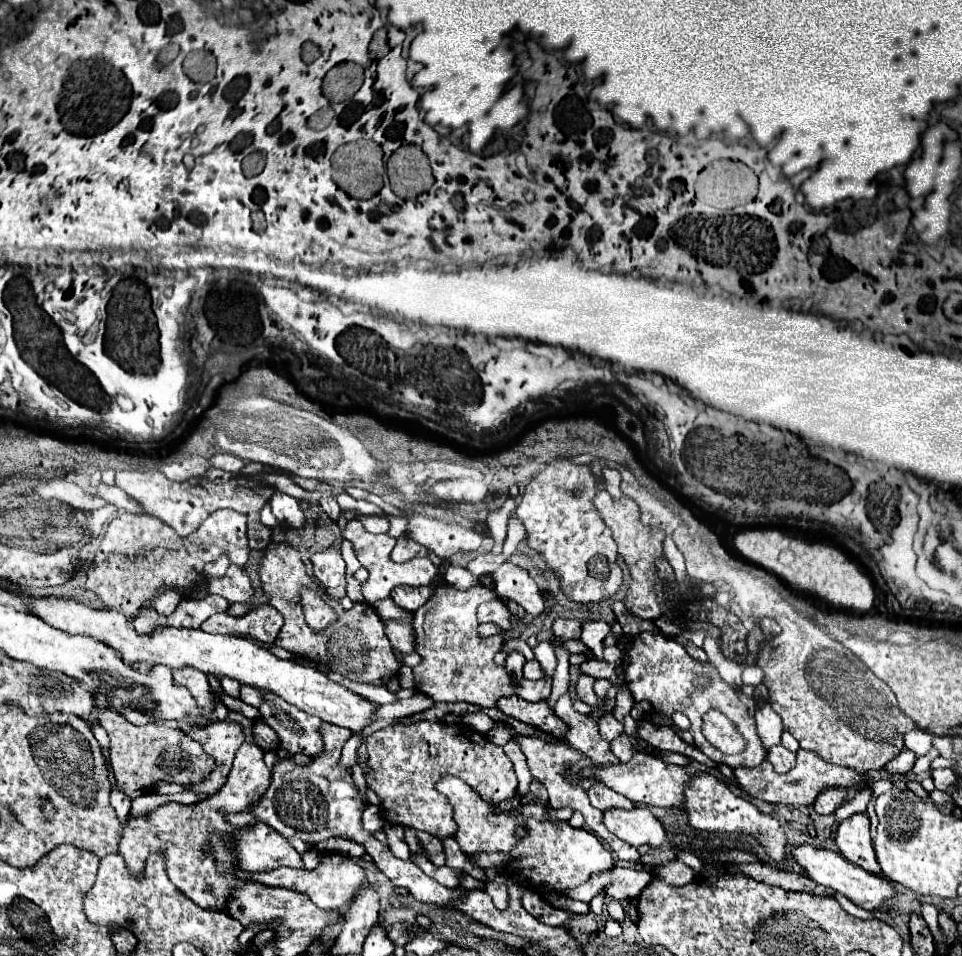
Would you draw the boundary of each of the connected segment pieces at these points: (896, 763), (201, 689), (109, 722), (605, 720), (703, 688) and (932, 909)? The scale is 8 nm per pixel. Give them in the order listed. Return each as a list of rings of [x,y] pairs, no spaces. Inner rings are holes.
[[[902,748],[902,752],[900,752],[900,756],[898,758],[894,758],[892,760],[892,764],[890,766],[886,766],[886,770],[890,770],[890,772],[896,772],[896,774],[906,774],[908,770],[912,770],[912,766],[914,766],[914,760],[916,760],[916,754],[910,750],[910,748]]]
[[[180,668],[174,672],[174,682],[182,684],[186,688],[190,688],[192,696],[198,700],[198,704],[202,704],[202,708],[206,708],[206,716],[212,718],[214,716],[214,702],[218,702],[218,698],[212,694],[208,678],[204,672],[198,672],[196,668]]]
[[[110,708],[98,712],[96,720],[106,728],[110,738],[110,764],[114,778],[130,798],[150,794],[156,788],[158,780],[176,784],[200,784],[214,770],[214,758],[204,752],[202,744],[192,740],[180,728],[136,728]]]
[[[606,713],[599,721],[600,735],[608,742],[624,732],[624,725],[620,723],[612,713]]]
[[[642,632],[634,638],[632,646],[626,650],[626,658],[628,658],[628,668],[626,668],[624,682],[630,688],[634,700],[636,702],[648,700],[648,702],[652,702],[652,708],[656,712],[662,712],[666,716],[670,716],[676,710],[684,712],[692,722],[688,732],[692,734],[696,746],[710,760],[726,764],[730,768],[736,768],[736,766],[754,768],[754,766],[762,764],[762,760],[766,758],[766,750],[762,746],[762,740],[756,732],[756,722],[754,722],[754,704],[758,706],[758,702],[756,702],[756,698],[746,696],[742,690],[730,688],[730,684],[726,684],[718,676],[718,670],[714,668],[714,664],[694,660],[688,656],[688,652],[684,650],[684,646],[680,642],[668,640],[662,634],[650,634],[650,632]],[[712,708],[726,712],[726,716],[730,716],[734,720],[734,724],[738,724],[738,730],[742,732],[742,736],[746,736],[748,746],[742,754],[736,754],[736,756],[722,754],[702,736],[702,732],[700,732],[702,716]]]
[[[932,904],[922,906],[922,918],[924,918],[924,920],[926,920],[926,924],[930,926],[930,930],[932,930],[934,938],[938,940],[938,938],[940,938],[940,930],[938,930],[938,920],[936,920],[936,914],[938,914],[936,906],[932,906]]]

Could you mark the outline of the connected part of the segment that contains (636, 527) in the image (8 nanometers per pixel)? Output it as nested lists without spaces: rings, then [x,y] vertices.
[[[600,492],[594,500],[594,506],[602,514],[602,520],[606,526],[614,532],[614,540],[618,544],[618,554],[624,558],[628,570],[630,570],[630,586],[624,598],[628,614],[644,620],[652,620],[660,616],[660,604],[656,598],[656,560],[664,558],[664,530],[652,526],[652,524],[642,524],[640,520],[640,506],[634,504],[630,496],[622,496],[620,500],[612,500],[608,492]]]

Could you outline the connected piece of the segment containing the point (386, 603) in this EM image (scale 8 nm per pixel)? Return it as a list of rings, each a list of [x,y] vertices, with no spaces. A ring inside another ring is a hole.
[[[384,598],[384,600],[378,600],[374,606],[372,606],[380,618],[396,618],[396,620],[406,620],[406,616],[412,616],[410,612],[406,612],[404,608],[396,606],[392,602],[392,598]]]

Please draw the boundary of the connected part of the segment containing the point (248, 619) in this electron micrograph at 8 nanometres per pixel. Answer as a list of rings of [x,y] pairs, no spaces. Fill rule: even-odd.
[[[262,604],[240,617],[228,616],[227,613],[214,614],[204,624],[210,634],[250,636],[258,644],[268,646],[276,640],[284,618],[276,612],[276,608]]]

